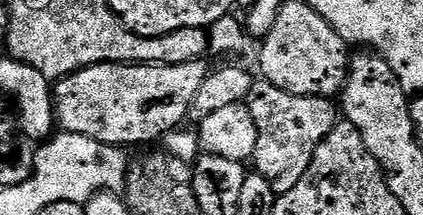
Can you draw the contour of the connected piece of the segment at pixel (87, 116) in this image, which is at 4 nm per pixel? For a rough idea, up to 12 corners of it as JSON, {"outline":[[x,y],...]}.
{"outline":[[103,62],[55,83],[63,133],[159,143],[210,66]]}

